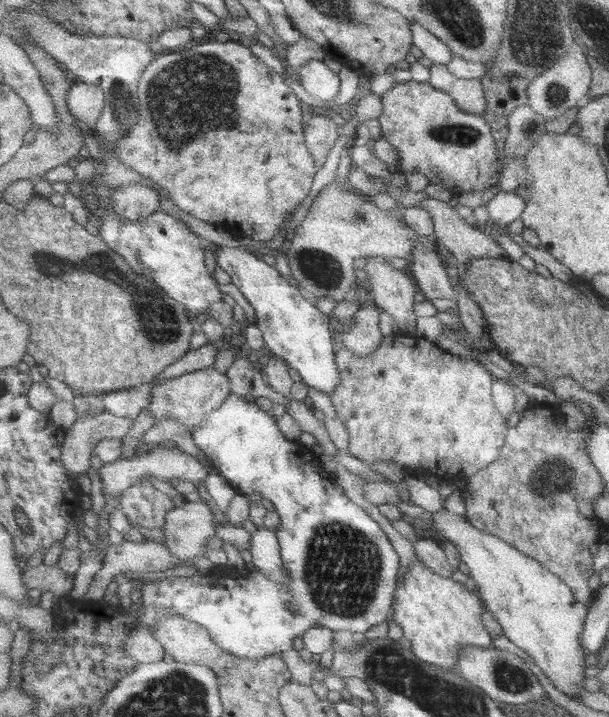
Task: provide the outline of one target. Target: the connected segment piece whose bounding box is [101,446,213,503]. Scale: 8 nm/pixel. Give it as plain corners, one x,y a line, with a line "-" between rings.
156,446
150,452
134,456
131,460
123,459
117,462
106,463
101,470
101,482
103,483
103,488
106,489
106,501
107,503
111,503
120,501
126,489
142,483
144,480
150,480
150,476
152,475
168,482
172,486
174,486
174,479
184,478
199,487
202,486
202,482
210,476
212,471
212,467
204,466
200,460
194,458
194,456
190,456
190,454
185,454
177,446
170,448
170,450

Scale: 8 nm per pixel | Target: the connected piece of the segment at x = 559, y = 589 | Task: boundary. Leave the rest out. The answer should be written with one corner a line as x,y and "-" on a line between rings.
443,510
435,514
433,519
436,529
460,548
460,554
471,570
470,575
478,584
477,591
484,600
485,608
494,612
494,616
505,628
506,636
530,652
536,663
544,669
545,674
556,683
558,689
576,700
582,700
582,691
586,691
583,680
588,676
588,666
591,664
591,657
585,654
585,641
582,640
590,606
579,601
574,594
574,589
570,588
561,576
542,564
541,560
528,556
501,536
483,532
467,516

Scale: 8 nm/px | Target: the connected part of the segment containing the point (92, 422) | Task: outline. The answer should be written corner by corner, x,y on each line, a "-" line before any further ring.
109,411
100,417
80,418
65,439
64,456
70,476
87,473
92,468
92,453
106,438
122,439
136,428
136,420
122,418

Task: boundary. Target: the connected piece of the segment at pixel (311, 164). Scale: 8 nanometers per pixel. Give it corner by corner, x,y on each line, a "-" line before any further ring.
231,40
224,42
224,44
222,42
197,42
193,48
170,52
160,56
160,58
155,58
144,73
139,96
140,120
128,132
128,136
118,144
118,150
115,153
126,166
161,185
180,209
200,220
226,224
227,226
233,224
242,226
246,236
264,243
276,240
278,234
280,238
280,233
286,236
286,234
295,232
301,214
313,200
313,185
316,183
319,168
306,138
302,101
296,96
296,92
284,82
282,73
270,68
251,48
240,44
240,42
232,42

